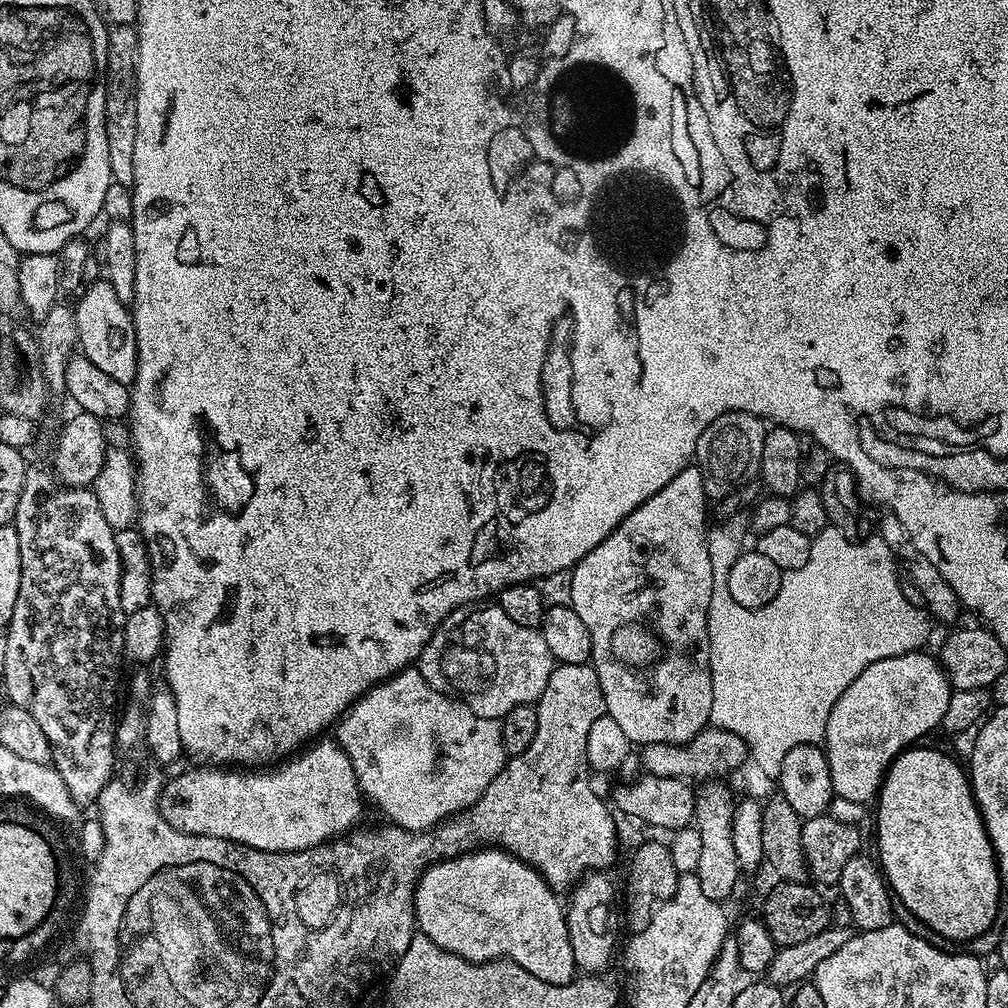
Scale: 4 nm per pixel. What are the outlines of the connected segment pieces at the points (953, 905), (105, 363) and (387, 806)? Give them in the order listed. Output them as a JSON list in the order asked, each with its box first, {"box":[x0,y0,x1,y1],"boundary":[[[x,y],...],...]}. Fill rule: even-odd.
[{"box":[875,746,1002,942],"boundary":[[[913,746],[901,752],[884,773],[875,805],[876,844],[880,847],[878,863],[889,889],[926,926],[951,942],[972,940],[982,935],[992,923],[997,923],[1002,881],[996,863],[996,849],[992,847],[992,839],[984,827],[984,817],[972,794],[969,773],[965,769],[963,772],[959,768],[961,765],[948,752],[949,757],[936,748],[920,747],[924,746]]]},{"box":[74,278,138,378],"boundary":[[[97,278],[89,288],[88,286],[89,284],[79,293],[80,301],[74,304],[79,351],[86,358],[90,358],[90,362],[94,362],[94,366],[98,366],[98,370],[111,376],[131,378],[136,375],[138,370],[138,346],[129,305],[122,298],[118,298],[114,286],[110,286],[103,278]]]},{"box":[334,666,506,830],"boundary":[[[416,666],[397,672],[364,693],[340,717],[334,736],[350,758],[350,766],[354,766],[361,793],[369,801],[372,799],[388,815],[385,817],[389,821],[413,830],[427,830],[478,802],[486,786],[494,782],[506,763],[500,721],[478,718],[463,700],[449,698],[445,693],[434,690],[424,681]]]}]

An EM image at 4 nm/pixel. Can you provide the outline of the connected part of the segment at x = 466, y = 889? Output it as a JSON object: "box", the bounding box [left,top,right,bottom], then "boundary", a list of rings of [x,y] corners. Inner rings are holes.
{"box":[416,846,578,984],"boundary":[[[485,846],[471,852],[464,852],[461,856],[450,856],[446,860],[438,860],[425,868],[416,884],[416,927],[423,936],[430,938],[438,946],[442,946],[442,950],[446,950],[450,954],[458,954],[463,960],[470,960],[473,964],[484,964],[488,960],[512,960],[518,966],[522,966],[522,970],[530,970],[530,974],[534,974],[534,978],[542,978],[542,982],[570,984],[573,983],[578,969],[574,962],[574,950],[570,946],[566,908],[565,905],[560,905],[559,899],[561,900],[561,897],[529,864],[522,863],[518,857],[511,856],[509,852],[495,846]]]}

